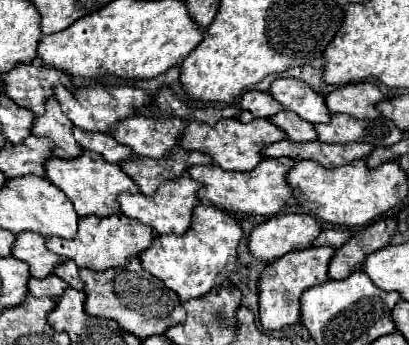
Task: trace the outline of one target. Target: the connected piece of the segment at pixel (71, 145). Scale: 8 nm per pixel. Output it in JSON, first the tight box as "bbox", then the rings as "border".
{"bbox":[32,98,82,160],"border":[[[50,98],[46,102],[46,114],[38,116],[34,120],[32,134],[50,138],[54,142],[54,156],[58,156],[62,160],[72,160],[82,154],[80,144],[74,140],[72,126],[74,124],[70,122],[68,116],[64,116],[56,98]]]}

